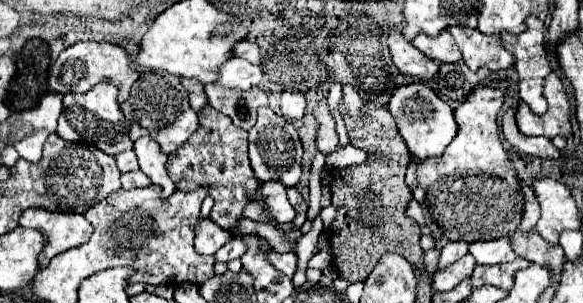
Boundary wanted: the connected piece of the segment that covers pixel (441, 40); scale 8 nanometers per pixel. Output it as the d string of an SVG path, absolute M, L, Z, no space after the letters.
M442 30L436 38L420 34L412 40L412 46L438 62L458 62L462 58L462 52L458 52L458 46L448 30Z

